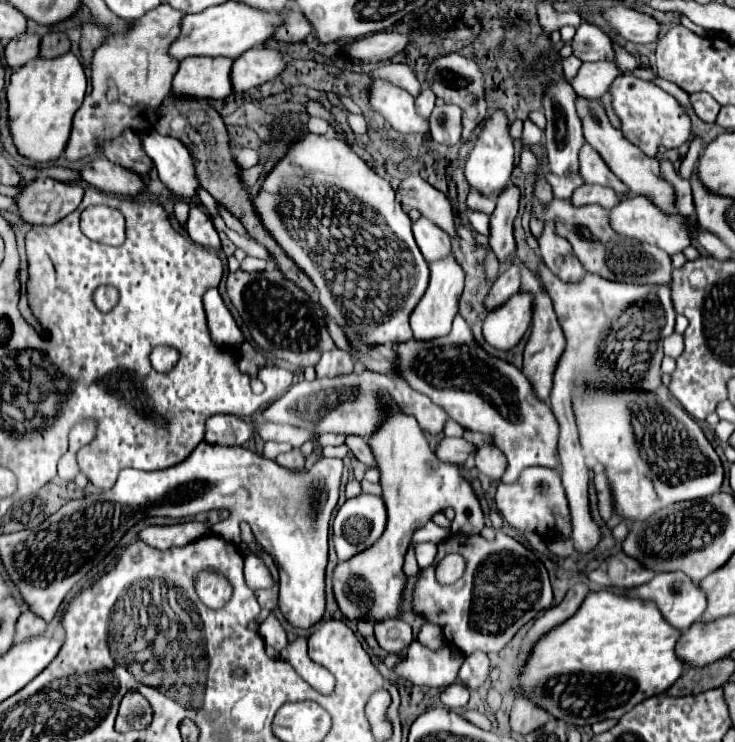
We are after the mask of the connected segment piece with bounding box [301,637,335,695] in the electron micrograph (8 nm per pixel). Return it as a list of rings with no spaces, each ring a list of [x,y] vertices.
[[[301,639],[301,677],[319,693],[331,695],[335,691],[335,677],[307,655],[307,639]]]

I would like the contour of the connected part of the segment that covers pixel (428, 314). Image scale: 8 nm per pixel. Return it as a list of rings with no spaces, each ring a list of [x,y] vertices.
[[[443,257],[439,261],[433,261],[429,263],[429,269],[431,269],[429,287],[411,313],[411,329],[415,339],[437,339],[439,335],[447,335],[447,331],[451,329],[453,317],[457,315],[457,309],[459,309],[459,297],[463,293],[465,273],[455,257]]]

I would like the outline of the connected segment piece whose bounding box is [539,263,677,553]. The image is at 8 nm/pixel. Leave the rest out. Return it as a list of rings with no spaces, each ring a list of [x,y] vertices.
[[[539,267],[541,281],[547,289],[547,295],[553,301],[555,313],[559,313],[559,323],[567,339],[567,347],[563,353],[563,359],[559,361],[559,367],[553,377],[553,389],[551,389],[551,409],[553,415],[559,421],[561,435],[559,435],[559,461],[561,461],[561,479],[563,489],[567,495],[569,511],[571,511],[571,525],[573,525],[573,543],[577,551],[589,553],[599,543],[599,529],[593,523],[589,515],[589,467],[585,465],[583,451],[579,447],[577,427],[575,427],[575,415],[571,407],[571,387],[575,379],[591,379],[591,383],[609,383],[609,387],[639,387],[645,391],[657,391],[661,387],[661,359],[663,359],[663,339],[669,337],[675,329],[675,307],[671,301],[671,285],[635,285],[635,283],[617,283],[601,279],[599,275],[585,275],[579,283],[563,283],[559,277],[551,275],[547,267]]]

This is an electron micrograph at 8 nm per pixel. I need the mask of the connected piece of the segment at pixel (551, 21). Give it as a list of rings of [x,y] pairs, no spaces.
[[[539,3],[537,5],[537,15],[539,15],[539,23],[541,27],[551,33],[555,29],[561,29],[561,27],[570,25],[578,28],[582,19],[577,13],[565,12],[555,13],[555,9],[549,5],[549,3]]]

